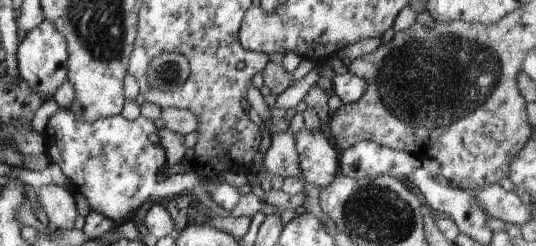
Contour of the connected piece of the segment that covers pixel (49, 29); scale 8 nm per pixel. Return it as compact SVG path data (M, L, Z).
M45 18L38 26L27 32L24 40L19 42L16 58L18 76L25 80L33 91L42 93L45 100L53 100L56 88L67 81L69 71L67 42L63 34L56 30L54 23Z

